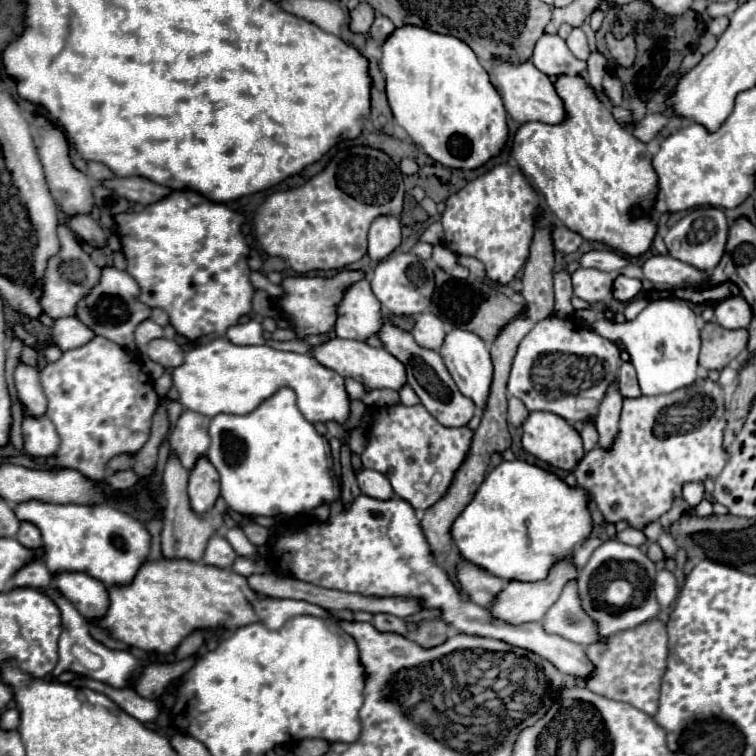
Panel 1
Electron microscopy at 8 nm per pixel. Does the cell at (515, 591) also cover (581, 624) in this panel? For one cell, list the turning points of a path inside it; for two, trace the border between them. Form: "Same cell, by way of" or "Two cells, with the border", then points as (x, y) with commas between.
Two cells, with the border (541, 622), (546, 616), (547, 610), (560, 598), (567, 582), (577, 580)

